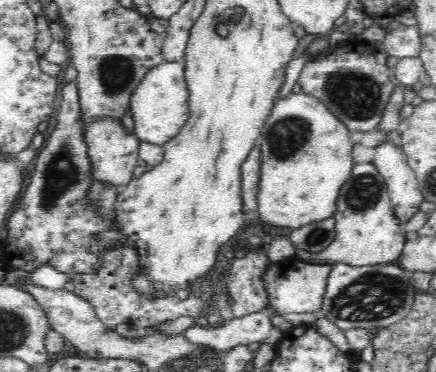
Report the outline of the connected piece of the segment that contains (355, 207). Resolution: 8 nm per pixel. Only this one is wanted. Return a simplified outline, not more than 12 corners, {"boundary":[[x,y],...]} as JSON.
{"boundary":[[373,164],[336,194],[333,242],[313,264],[389,265],[405,231]]}

